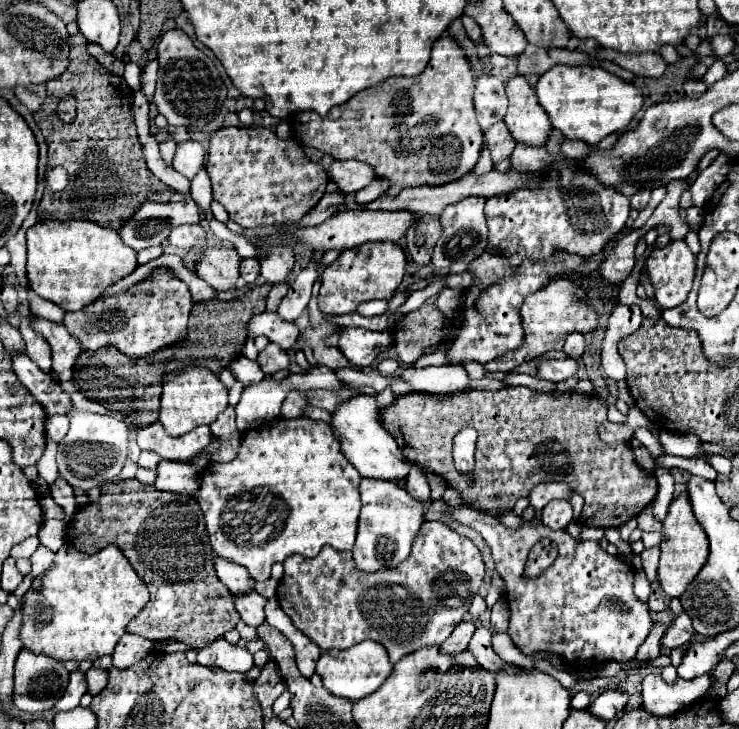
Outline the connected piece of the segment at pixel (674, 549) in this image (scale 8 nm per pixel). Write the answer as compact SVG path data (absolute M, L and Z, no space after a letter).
M682 492L678 498L672 500L668 508L668 516L664 518L664 530L662 530L662 556L660 556L660 566L658 566L658 582L662 590L668 596L682 596L688 588L688 584L698 576L700 568L704 568L708 554L710 554L710 544L708 538L704 536L704 530L692 516L692 506L688 502L686 492Z

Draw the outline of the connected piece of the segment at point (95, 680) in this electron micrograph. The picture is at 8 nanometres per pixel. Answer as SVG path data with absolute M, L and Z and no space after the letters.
M90 668L86 672L86 686L88 686L88 692L94 696L98 694L108 682L108 672L106 670L100 670L100 668Z

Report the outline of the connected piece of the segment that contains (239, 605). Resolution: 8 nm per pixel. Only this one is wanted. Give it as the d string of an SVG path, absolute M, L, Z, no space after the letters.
M250 592L244 596L238 596L234 600L238 614L242 616L242 620L248 626L258 628L260 624L266 622L266 614L264 614L264 606L266 606L266 598L262 598L258 592Z

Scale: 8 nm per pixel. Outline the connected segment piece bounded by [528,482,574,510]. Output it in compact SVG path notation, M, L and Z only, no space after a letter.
M546 482L546 484L538 484L536 488L532 488L528 500L530 506L534 506L536 510L542 510L550 500L554 498L570 498L574 492L570 490L570 484L564 482Z

